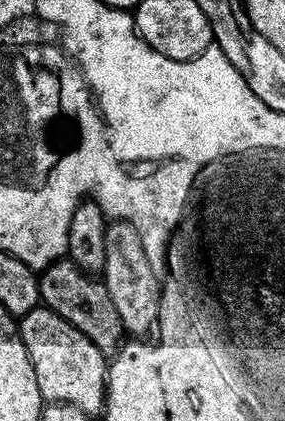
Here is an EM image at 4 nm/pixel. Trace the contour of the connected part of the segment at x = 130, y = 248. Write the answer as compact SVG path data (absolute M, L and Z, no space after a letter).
M113 221L107 229L107 265L103 272L103 282L126 332L133 337L145 337L157 326L157 314L161 304L161 288L158 272L151 269L147 253L143 253L143 241L130 223Z

